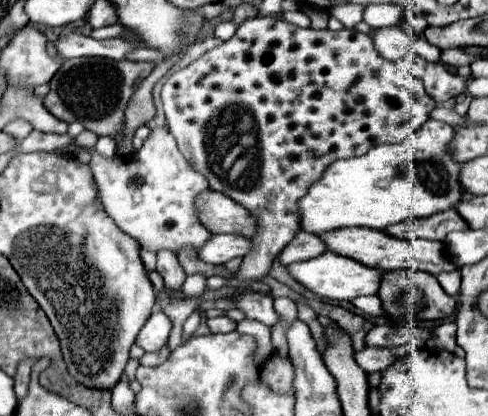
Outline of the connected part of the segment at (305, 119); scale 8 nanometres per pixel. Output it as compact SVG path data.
M252 17L246 19L236 35L206 51L202 57L198 57L196 61L192 61L188 67L172 73L164 87L162 87L162 103L164 103L164 113L166 113L166 121L170 127L170 133L174 135L182 155L186 157L186 161L208 179L210 189L224 193L226 197L234 199L236 203L240 203L250 215L254 215L256 219L256 233L250 237L252 241L252 249L250 253L246 253L246 257L242 259L242 265L236 273L238 281L256 281L260 277L264 277L274 261L274 257L282 251L282 247L290 241L290 237L296 235L298 227L298 209L296 209L296 201L306 193L306 189L322 175L322 171L338 159L348 159L348 157L356 157L356 155L364 155L366 151L370 151L376 145L382 143L400 143L404 141L410 133L412 133L412 117L414 117L414 131L422 127L422 123L428 119L430 111L436 107L436 103L432 101L432 97L424 91L422 81L418 81L418 77L412 73L412 63L408 61L408 57L414 52L414 44L418 42L428 43L424 38L418 40L412 39L412 49L408 51L406 57L402 57L400 61L388 61L382 59L378 55L378 51L372 45L370 35L366 33L358 33L354 29L342 29L342 31L330 31L330 29L302 29L302 27L294 27L286 21L282 21L280 17Z

